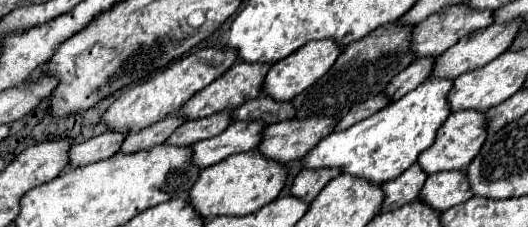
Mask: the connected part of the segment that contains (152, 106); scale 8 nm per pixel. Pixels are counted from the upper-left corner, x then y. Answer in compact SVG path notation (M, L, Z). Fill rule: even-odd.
M220 47L214 49L202 49L196 51L184 59L178 59L170 63L162 73L154 75L152 79L124 91L112 105L110 109L102 115L100 125L104 125L108 131L120 131L120 133L132 133L140 131L144 127L154 125L156 121L174 115L194 93L210 85L214 79L218 79L224 71L228 71L230 65L236 63L236 53L234 51L222 51Z

